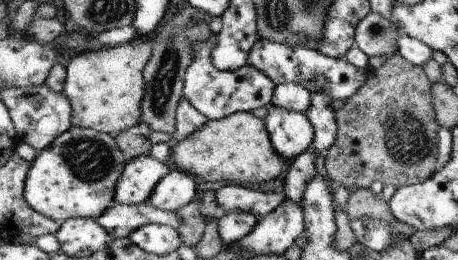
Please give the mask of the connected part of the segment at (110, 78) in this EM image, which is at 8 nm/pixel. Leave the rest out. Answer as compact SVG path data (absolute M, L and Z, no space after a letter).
M146 38L108 49L95 46L71 59L62 91L72 101L73 125L117 135L140 123L147 87L143 72L153 52L151 43L151 39Z

